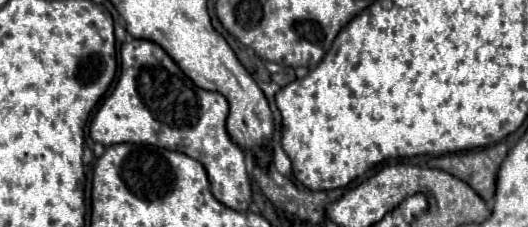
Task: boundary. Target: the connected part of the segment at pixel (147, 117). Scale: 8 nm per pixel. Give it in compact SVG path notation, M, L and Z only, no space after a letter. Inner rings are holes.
M132 39L120 47L120 79L94 115L90 137L104 147L114 143L142 143L182 149L182 153L206 167L212 195L220 203L236 211L248 211L252 199L244 151L230 139L226 117L228 101L220 93L196 87L156 43Z

